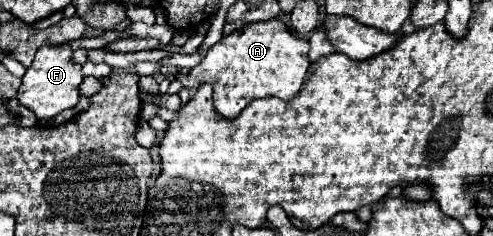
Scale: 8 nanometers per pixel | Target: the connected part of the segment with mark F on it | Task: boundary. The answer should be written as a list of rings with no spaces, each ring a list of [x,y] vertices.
[[[69,43],[65,45],[45,45],[35,53],[35,59],[27,73],[23,75],[23,83],[19,87],[17,99],[21,105],[31,109],[37,119],[53,119],[65,109],[71,109],[79,101],[77,87],[83,81],[83,71],[81,65],[73,61],[73,49]]]

